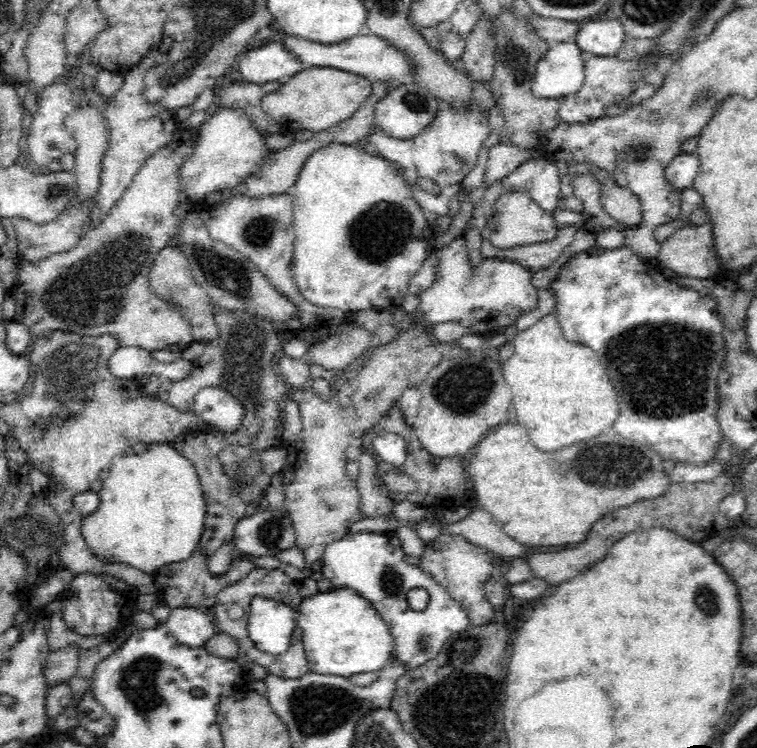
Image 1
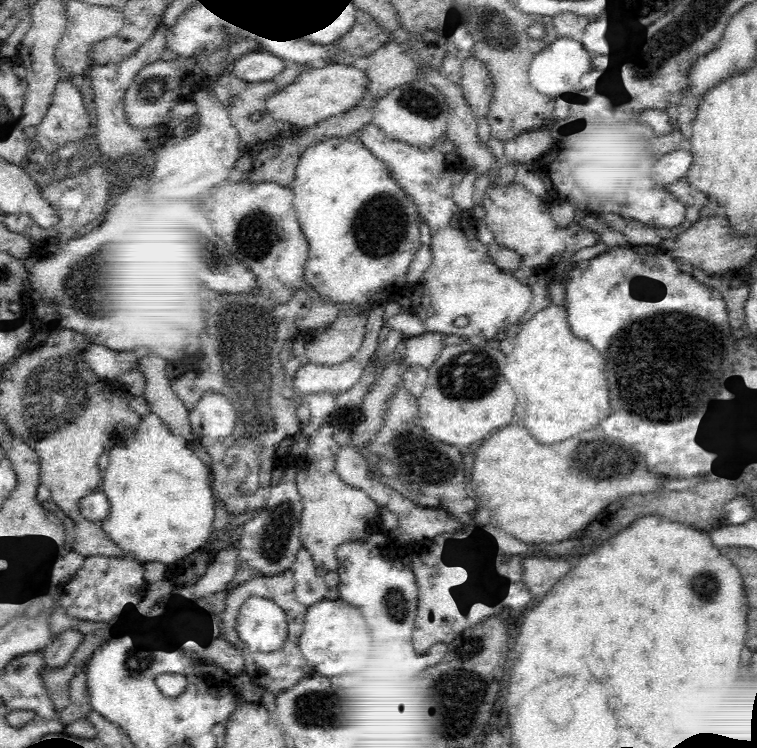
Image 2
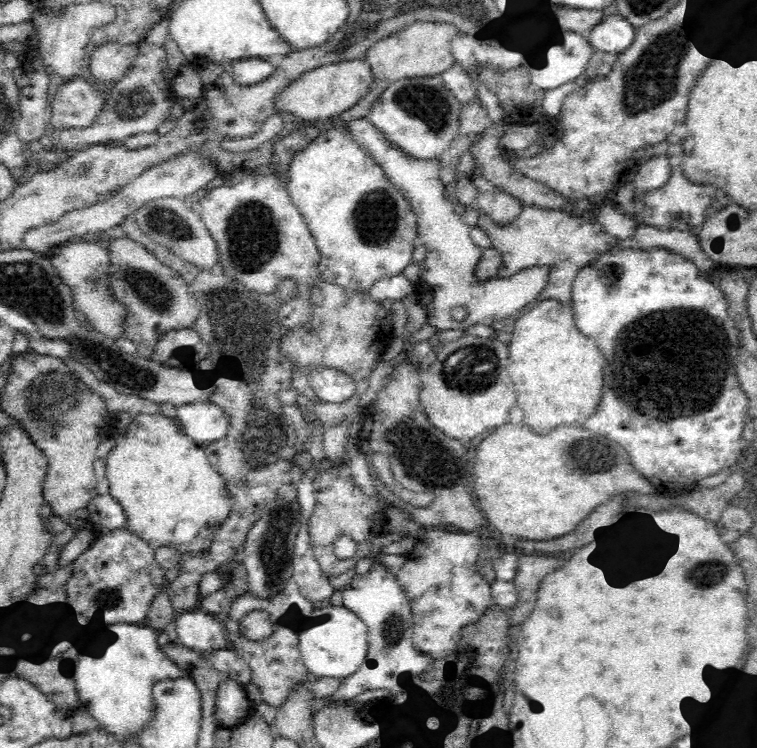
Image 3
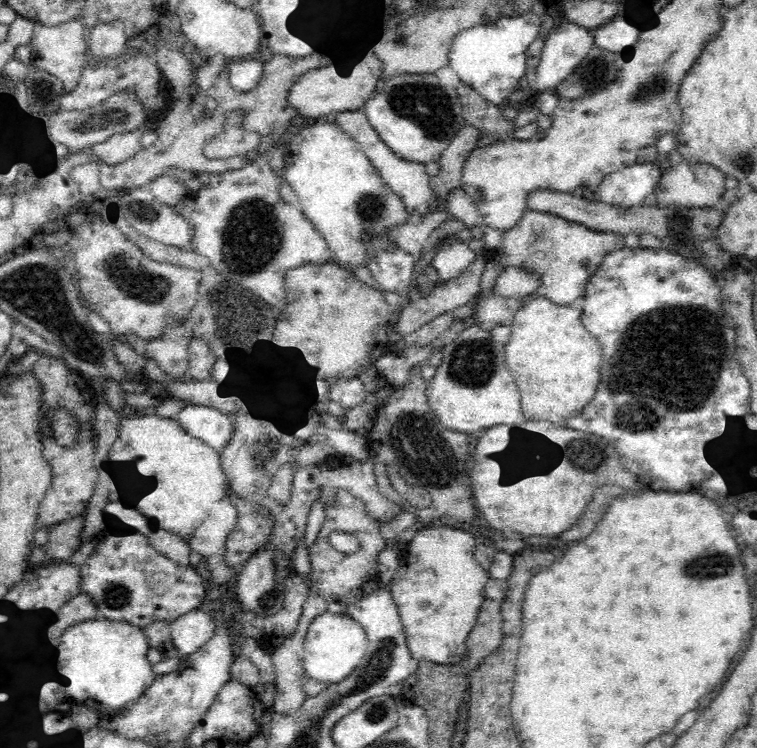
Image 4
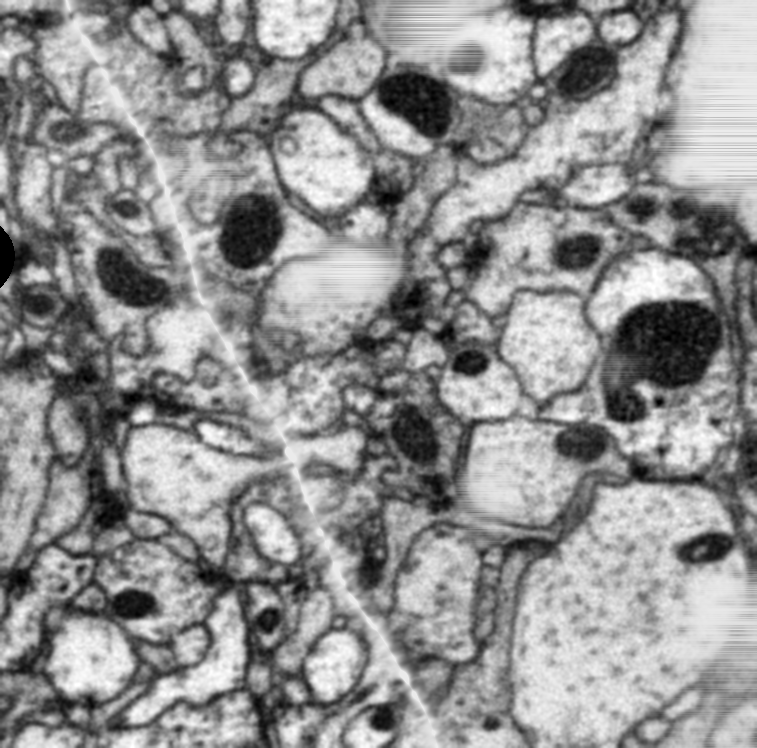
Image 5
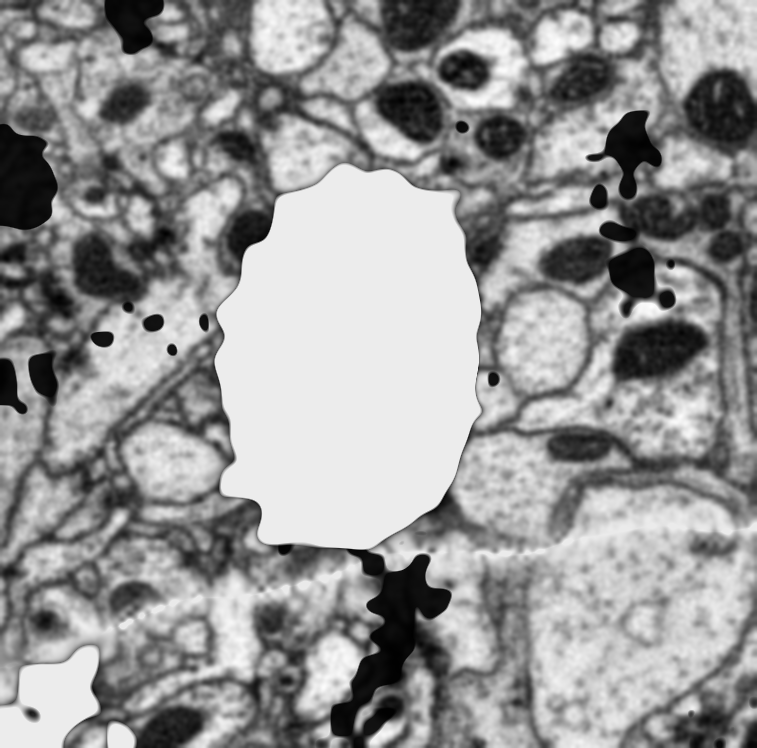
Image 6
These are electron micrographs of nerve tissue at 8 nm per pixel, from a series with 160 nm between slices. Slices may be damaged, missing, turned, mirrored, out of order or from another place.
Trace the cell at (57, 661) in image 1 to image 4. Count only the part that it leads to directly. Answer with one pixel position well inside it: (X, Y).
(83, 608)

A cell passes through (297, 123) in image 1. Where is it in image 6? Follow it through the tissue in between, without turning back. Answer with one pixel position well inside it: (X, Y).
(359, 64)

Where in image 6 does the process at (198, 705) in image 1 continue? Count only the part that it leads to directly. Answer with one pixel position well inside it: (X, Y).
(66, 637)

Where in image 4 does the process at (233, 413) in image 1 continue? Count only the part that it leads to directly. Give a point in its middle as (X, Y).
(213, 427)

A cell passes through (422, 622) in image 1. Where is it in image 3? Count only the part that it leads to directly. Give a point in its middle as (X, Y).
(376, 598)

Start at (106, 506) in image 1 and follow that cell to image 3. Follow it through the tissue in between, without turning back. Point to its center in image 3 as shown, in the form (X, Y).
(160, 477)

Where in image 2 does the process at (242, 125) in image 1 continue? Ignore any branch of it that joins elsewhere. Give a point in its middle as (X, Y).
(185, 168)

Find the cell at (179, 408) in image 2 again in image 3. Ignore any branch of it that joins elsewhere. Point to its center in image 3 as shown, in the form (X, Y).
(157, 298)

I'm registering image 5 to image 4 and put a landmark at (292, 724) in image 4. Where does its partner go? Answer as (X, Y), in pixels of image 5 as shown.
(295, 731)

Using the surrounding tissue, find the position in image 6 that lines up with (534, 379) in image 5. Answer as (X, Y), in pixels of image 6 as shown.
(530, 388)

